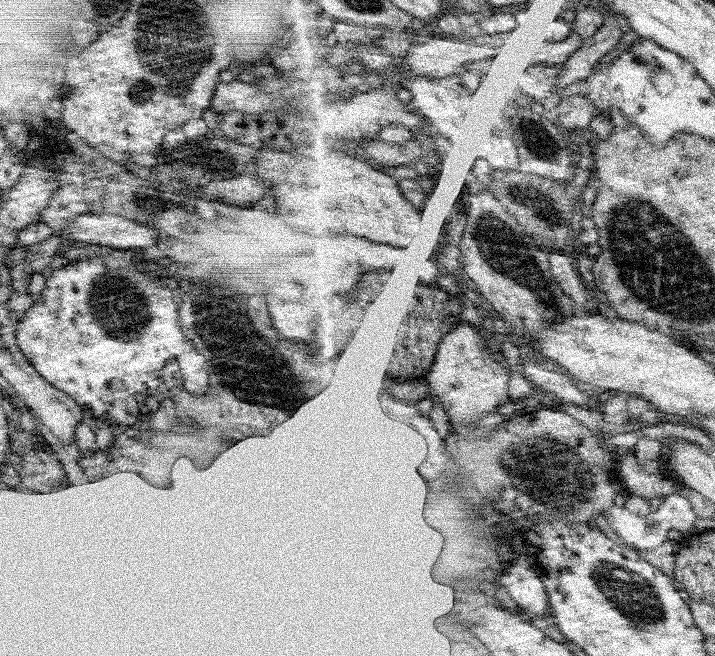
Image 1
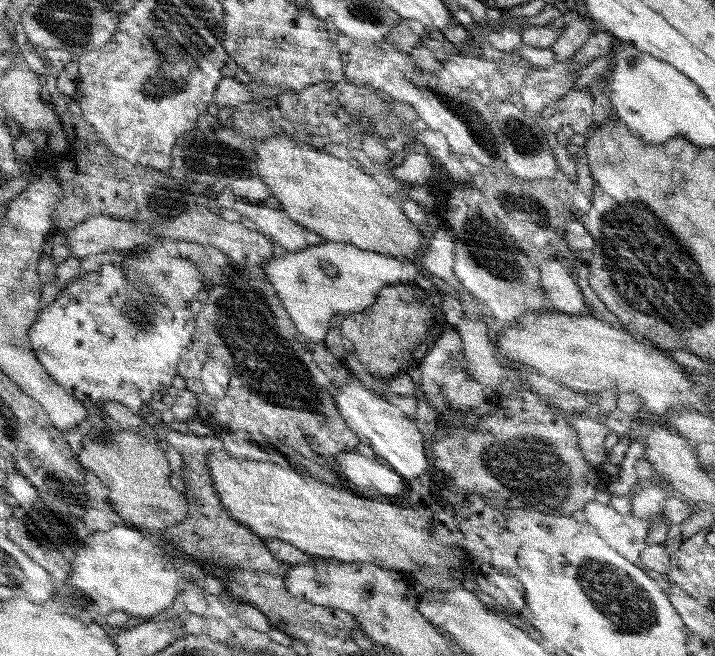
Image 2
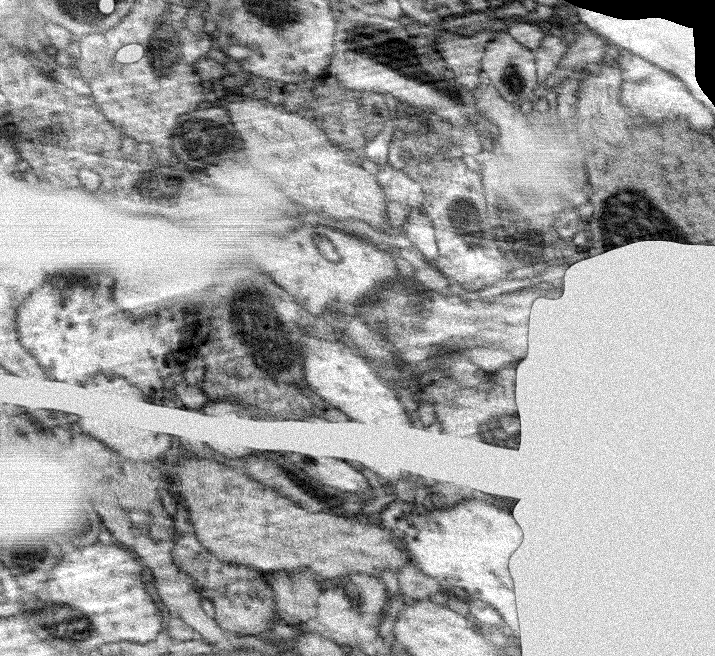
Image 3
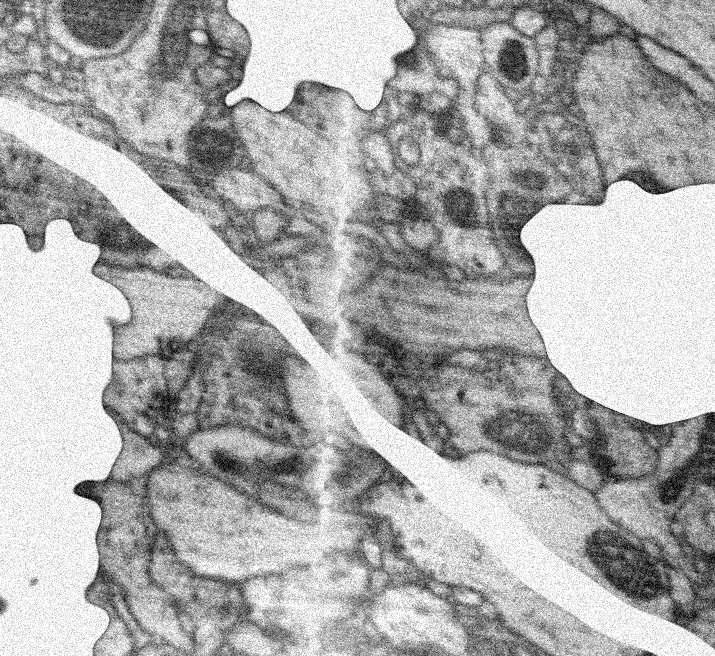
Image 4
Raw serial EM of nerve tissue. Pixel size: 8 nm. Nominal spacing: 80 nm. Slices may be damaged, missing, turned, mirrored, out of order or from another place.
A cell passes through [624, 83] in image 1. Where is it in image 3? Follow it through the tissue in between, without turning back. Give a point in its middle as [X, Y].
[656, 95]

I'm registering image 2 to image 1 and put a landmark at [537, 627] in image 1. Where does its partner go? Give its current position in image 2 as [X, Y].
[526, 630]

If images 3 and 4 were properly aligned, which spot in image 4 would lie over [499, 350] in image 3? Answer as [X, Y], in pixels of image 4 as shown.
[508, 344]

